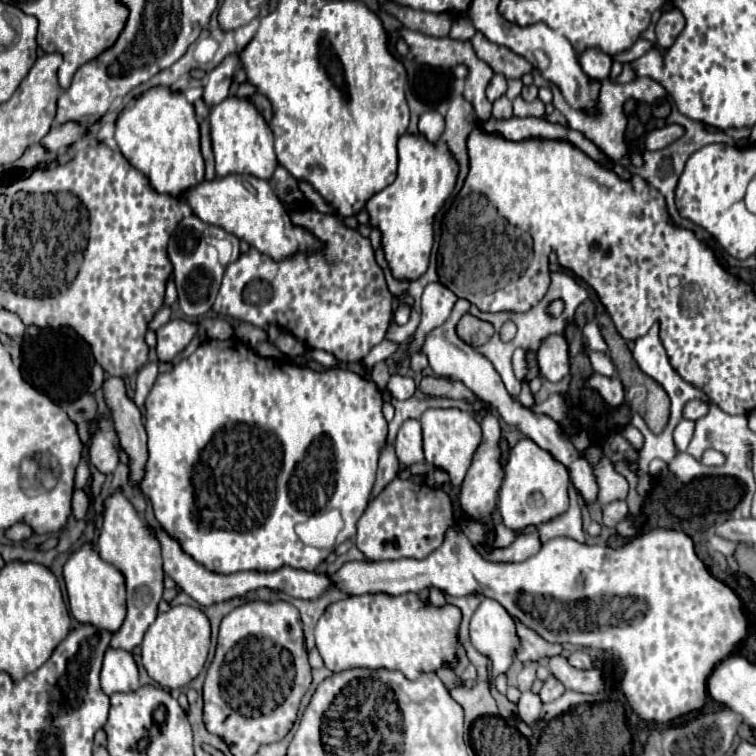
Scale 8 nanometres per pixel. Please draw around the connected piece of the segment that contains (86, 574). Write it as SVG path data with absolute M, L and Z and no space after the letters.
M84 542L64 564L64 582L68 590L68 606L72 616L82 624L92 624L116 632L126 616L126 582L118 568L104 562L92 542Z

